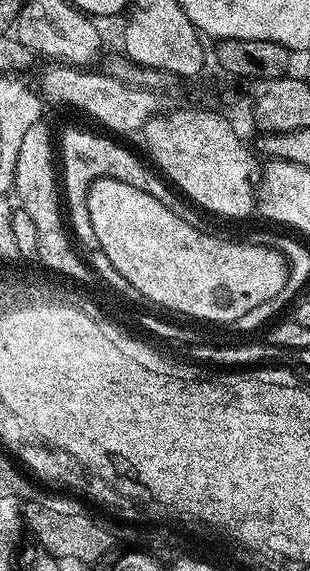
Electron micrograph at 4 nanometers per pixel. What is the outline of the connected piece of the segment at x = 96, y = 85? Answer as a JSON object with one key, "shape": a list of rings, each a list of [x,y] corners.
{"shape":[[[71,65],[58,66],[62,67],[54,67],[42,75],[40,95],[47,104],[59,103],[62,107],[75,107],[76,110],[91,115],[96,122],[103,123],[107,132],[119,131],[122,135],[130,135],[133,131],[141,132],[147,119],[155,114],[155,92],[129,87],[104,73],[98,72],[97,75],[93,69],[79,69]]]}

